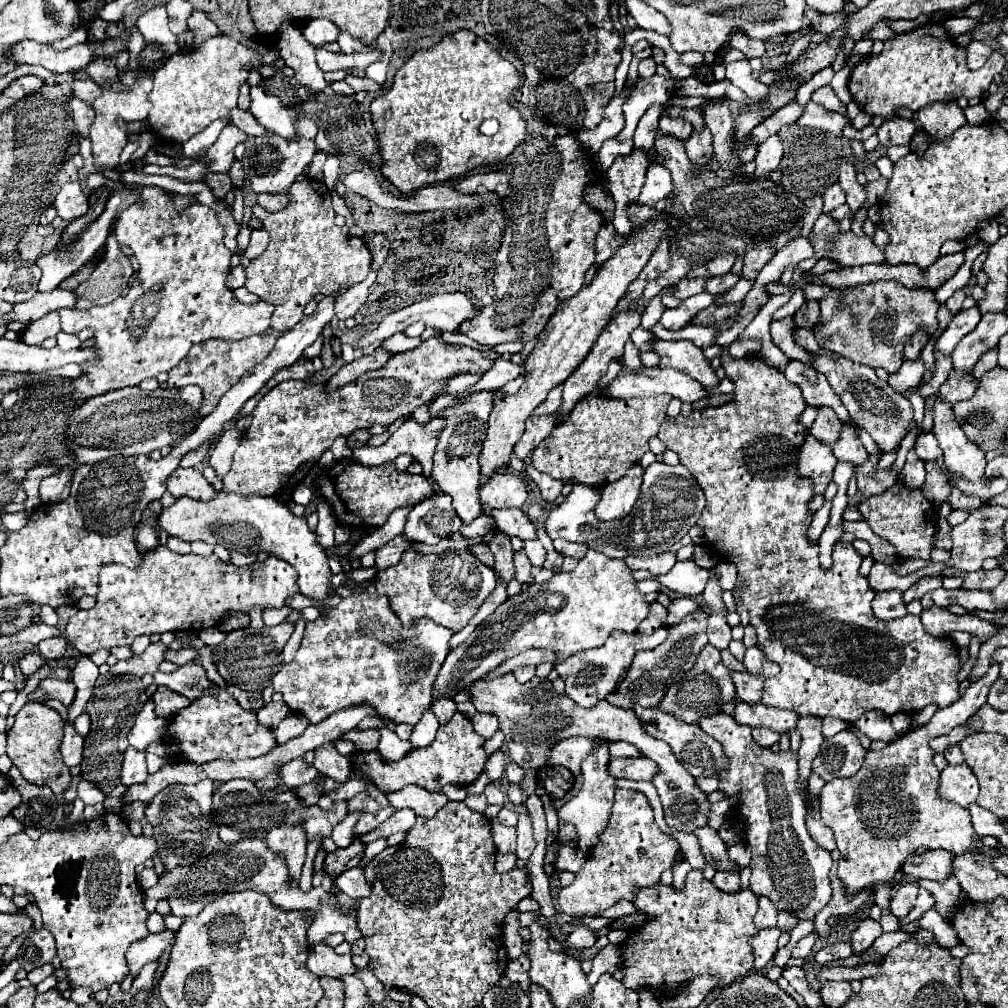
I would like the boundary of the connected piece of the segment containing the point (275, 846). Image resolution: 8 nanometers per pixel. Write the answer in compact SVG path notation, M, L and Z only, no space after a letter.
M275 827L267 833L267 847L285 855L289 869L289 883L299 883L301 867L305 861L305 831L297 827Z

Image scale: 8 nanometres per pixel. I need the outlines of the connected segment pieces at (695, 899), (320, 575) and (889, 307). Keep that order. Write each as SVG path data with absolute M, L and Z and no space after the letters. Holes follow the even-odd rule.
M691 869L683 889L675 891L673 885L663 885L663 883L635 889L633 905L639 913L651 919L647 919L641 929L631 931L625 943L621 945L623 961L619 969L623 971L621 981L625 987L641 991L641 989L661 989L663 985L669 985L669 991L675 991L695 975L709 973L713 977L719 977L717 985L719 989L727 987L729 983L737 981L739 977L743 977L753 969L753 953L749 951L747 937L757 933L757 929L753 927L753 917L757 913L757 895L751 889L741 889L737 893L723 893L711 881L707 881L701 871Z
M223 491L213 501L205 503L181 497L171 507L161 511L159 525L169 535L181 537L183 541L207 541L211 545L221 543L225 549L235 549L243 555L259 555L263 551L283 559L299 573L297 585L301 593L309 599L315 599L317 603L325 603L333 591L333 573L327 565L329 557L317 543L317 535L309 529L305 517L293 515L291 509L279 503L275 497L241 497Z
M895 281L887 283L869 283L855 289L841 291L845 295L845 305L849 311L837 311L837 301L833 299L837 295L837 289L833 289L829 295L821 299L821 321L823 327L815 331L815 337L821 347L831 349L855 363L869 365L873 369L883 367L887 373L897 373L903 365L903 351L909 341L909 337L915 331L925 331L929 337L940 337L942 332L937 332L937 309L933 291L931 289L907 289ZM849 315L857 315L859 327L853 327L849 323ZM829 337L829 341L825 341Z

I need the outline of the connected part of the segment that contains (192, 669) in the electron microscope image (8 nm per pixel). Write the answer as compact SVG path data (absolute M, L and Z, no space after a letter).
M199 663L183 665L173 673L157 671L153 677L155 677L155 685L165 685L171 691L181 693L189 699L199 699L201 691L211 685L211 681L207 679L207 675Z

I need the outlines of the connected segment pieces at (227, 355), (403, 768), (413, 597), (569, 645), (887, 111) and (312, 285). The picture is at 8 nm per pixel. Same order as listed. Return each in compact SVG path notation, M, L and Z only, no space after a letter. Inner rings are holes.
M267 333L267 335L253 335L249 339L241 339L241 341L221 341L221 339L209 339L203 343L197 343L189 355L169 371L169 379L167 385L169 387L183 387L183 385L199 385L203 389L203 405L201 405L201 415L209 415L209 411L213 411L219 403L219 399L237 383L237 379L241 379L245 375L245 371L249 371L251 367L255 367L257 363L261 363L269 351L273 351L275 347L275 335Z
M455 713L449 723L441 725L437 731L437 737L427 747L411 749L403 759L399 761L387 761L381 757L377 749L373 751L355 751L351 755L351 769L371 781L379 791L393 793L403 789L405 785L419 785L427 791L441 791L445 785L471 785L479 773L485 769L487 755L483 751L485 739L473 731L471 719L467 719L461 713Z
M409 549L397 565L379 571L375 577L377 593L389 597L391 611L401 619L403 627L413 627L419 617L427 617L455 633L475 617L495 585L493 569L483 565L469 549L445 549L439 555L421 555Z
M589 549L573 571L555 573L547 583L535 583L527 591L523 589L477 625L475 631L447 655L433 687L433 699L453 697L465 683L481 679L481 675L497 667L497 663L527 649L549 649L557 653L557 663L561 663L581 649L601 647L613 631L637 631L647 613L649 603L645 603L637 591L625 561L609 559Z
M925 23L913 31L899 33L899 35L885 39L885 47L879 55L869 55L853 67L853 75L849 77L847 87L849 87L853 101L867 115L883 117L883 119L897 117L897 111L903 107L911 111L919 111L921 107L935 103L935 101L957 101L959 97L967 97L967 99L983 97L989 85L993 83L993 77L1005 69L1005 57L999 51L993 51L987 63L977 71L971 71L965 59L967 59L967 49L957 45L955 39L947 33L947 29L941 23Z
M313 179L295 181L287 191L287 197L287 207L277 213L269 213L255 205L253 213L263 221L271 241L265 253L251 259L251 265L245 271L247 291L275 305L271 327L281 333L293 329L301 321L303 309L309 301L313 301L317 295L331 295L347 281L349 285L363 281L371 265L371 253L363 239L343 235L343 231L333 223L335 211L323 183ZM283 227L291 229L283 233Z

